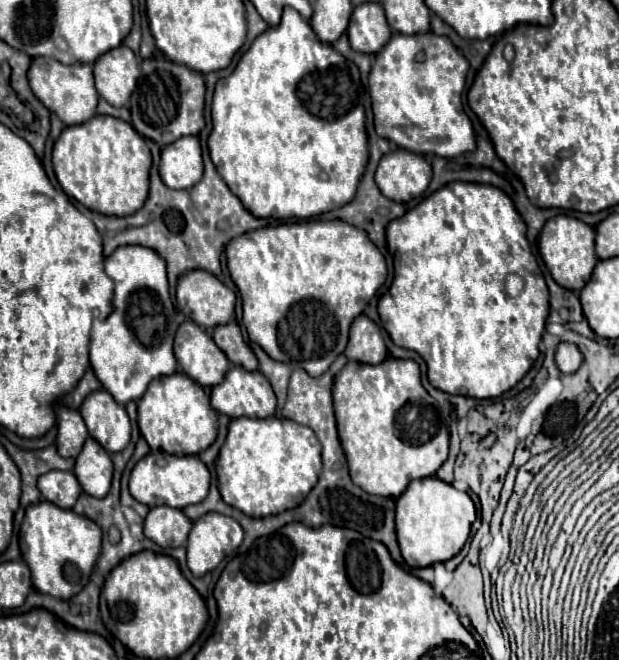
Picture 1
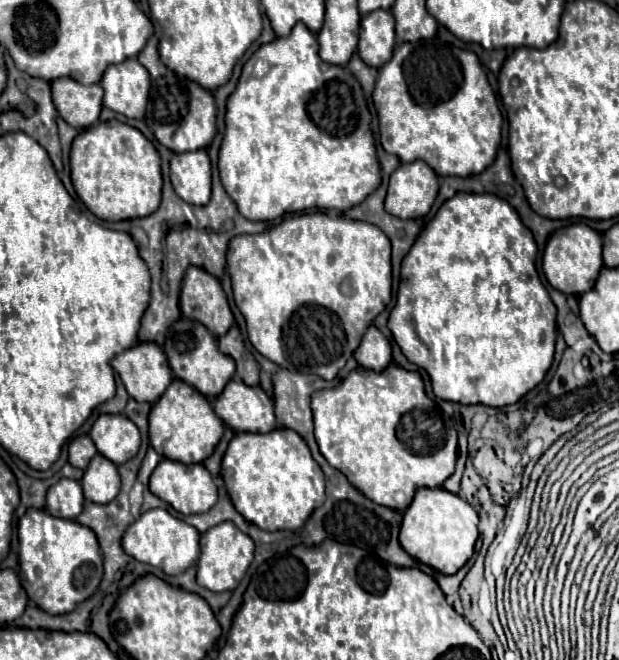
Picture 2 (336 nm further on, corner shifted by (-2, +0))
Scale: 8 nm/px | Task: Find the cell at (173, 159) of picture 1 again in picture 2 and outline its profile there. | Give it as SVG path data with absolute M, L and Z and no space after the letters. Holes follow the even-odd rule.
M205 150L183 152L171 158L171 184L193 206L205 206L211 198L211 162Z

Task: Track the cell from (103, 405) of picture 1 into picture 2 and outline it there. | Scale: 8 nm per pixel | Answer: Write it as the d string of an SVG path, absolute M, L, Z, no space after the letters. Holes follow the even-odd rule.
M103 414L99 416L89 432L99 454L107 456L113 464L125 464L135 458L141 436L137 426L125 414Z

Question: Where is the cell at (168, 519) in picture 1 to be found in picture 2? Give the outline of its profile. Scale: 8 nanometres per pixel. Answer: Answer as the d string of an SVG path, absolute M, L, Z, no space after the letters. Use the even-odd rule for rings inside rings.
M153 508L127 526L127 532L123 534L123 548L127 548L127 552L143 564L159 568L169 576L179 576L199 558L199 532L183 520L171 516L167 510Z

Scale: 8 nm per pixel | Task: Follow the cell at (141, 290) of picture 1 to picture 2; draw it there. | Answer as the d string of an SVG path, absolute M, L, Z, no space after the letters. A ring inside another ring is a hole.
M153 342L137 344L135 348L117 356L111 366L119 372L129 396L137 402L155 404L171 382L167 358Z

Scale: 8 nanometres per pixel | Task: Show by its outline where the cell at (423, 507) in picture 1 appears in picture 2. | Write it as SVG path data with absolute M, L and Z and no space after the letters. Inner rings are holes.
M421 488L403 514L399 542L407 554L419 562L435 568L441 574L455 574L473 556L479 536L477 522L477 512L467 504L467 500L443 488Z

